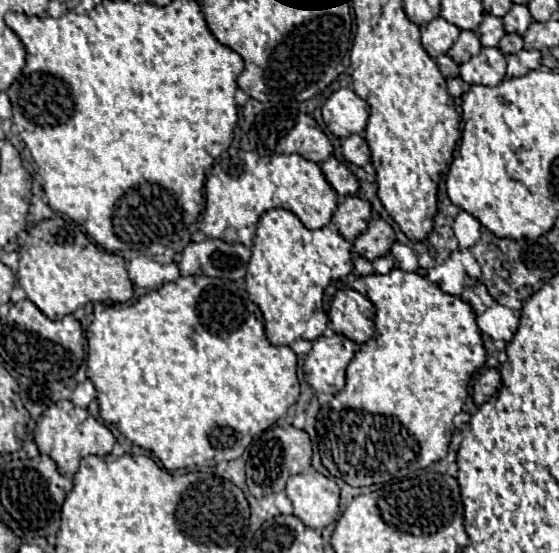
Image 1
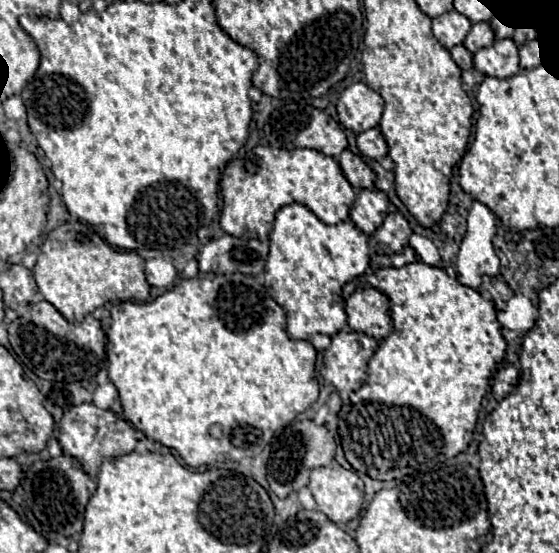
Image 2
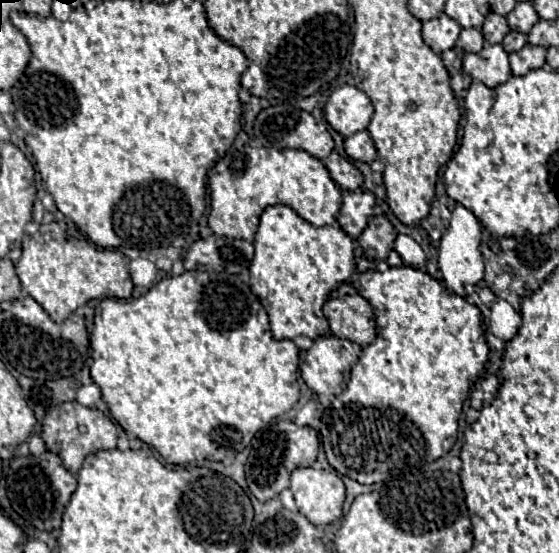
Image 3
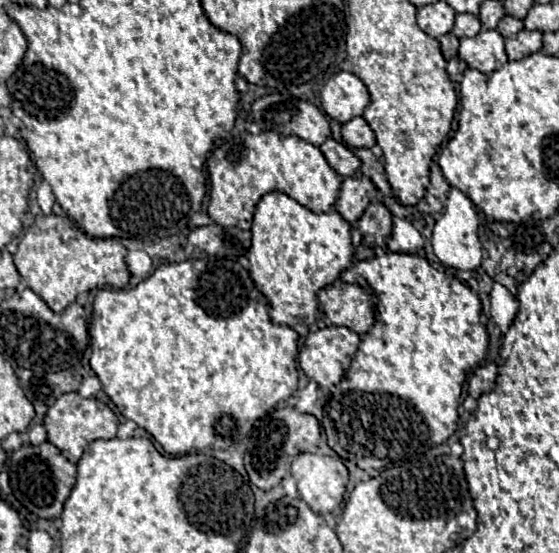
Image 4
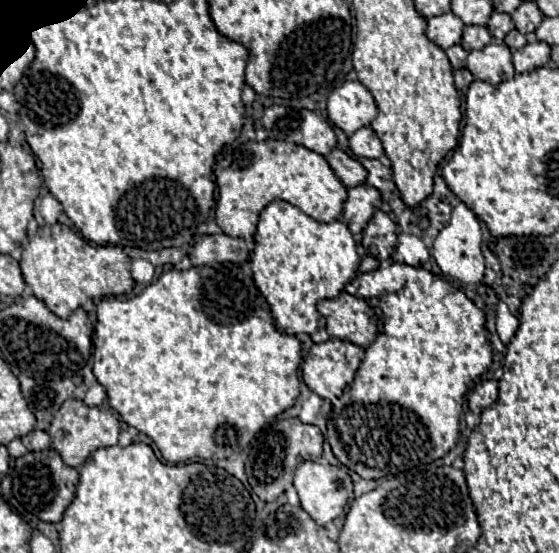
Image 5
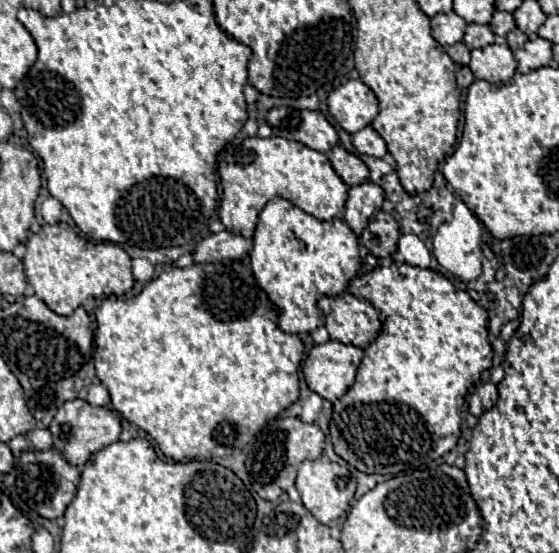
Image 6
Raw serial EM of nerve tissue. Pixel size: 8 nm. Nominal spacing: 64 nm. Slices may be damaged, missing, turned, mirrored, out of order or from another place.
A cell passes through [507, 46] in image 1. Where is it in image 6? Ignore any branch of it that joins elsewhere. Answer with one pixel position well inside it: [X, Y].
[516, 39]

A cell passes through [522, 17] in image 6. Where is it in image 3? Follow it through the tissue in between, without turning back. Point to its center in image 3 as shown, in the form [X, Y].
[524, 19]

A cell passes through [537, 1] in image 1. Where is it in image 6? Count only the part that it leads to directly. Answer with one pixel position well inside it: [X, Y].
[554, 1]

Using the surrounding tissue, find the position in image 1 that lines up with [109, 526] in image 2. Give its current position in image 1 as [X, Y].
[87, 525]

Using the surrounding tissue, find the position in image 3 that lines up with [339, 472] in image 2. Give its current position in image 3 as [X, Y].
[318, 476]

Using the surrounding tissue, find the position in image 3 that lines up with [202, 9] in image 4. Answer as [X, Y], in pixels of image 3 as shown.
[208, 19]

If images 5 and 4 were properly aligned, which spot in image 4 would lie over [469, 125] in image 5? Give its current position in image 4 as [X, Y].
[464, 112]

